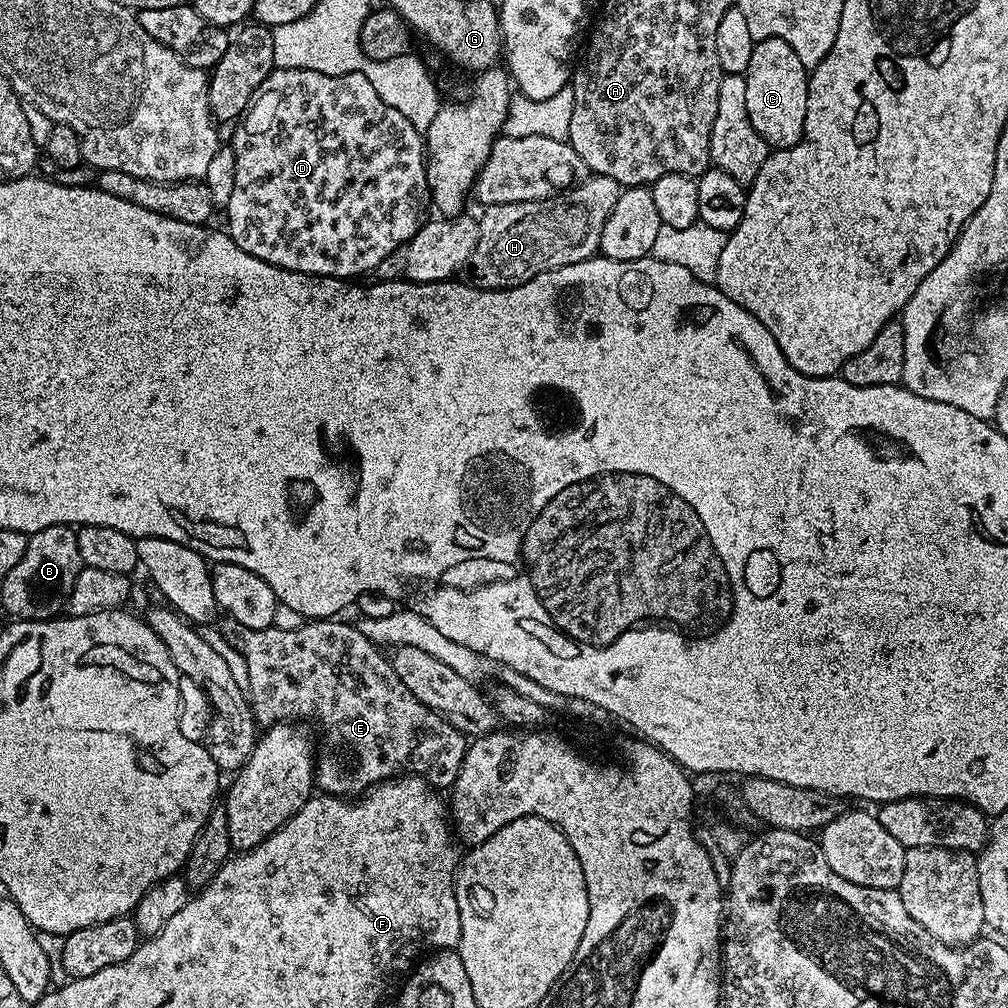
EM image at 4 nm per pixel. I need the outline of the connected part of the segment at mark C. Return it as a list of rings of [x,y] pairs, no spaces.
[[[782,38],[757,40],[750,54],[750,66],[744,72],[746,82],[746,114],[769,149],[789,148],[802,138],[806,126],[806,98],[810,72],[802,66],[798,54],[782,42]]]

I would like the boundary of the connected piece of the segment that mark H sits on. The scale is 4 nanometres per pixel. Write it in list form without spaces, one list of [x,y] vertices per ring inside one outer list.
[[[592,174],[589,175],[588,179],[579,181],[575,188],[570,188],[567,192],[561,192],[559,196],[549,196],[547,200],[539,200],[538,202],[506,202],[505,204],[487,205],[487,207],[483,209],[484,213],[478,216],[480,233],[478,234],[478,242],[474,246],[474,252],[470,261],[470,269],[472,268],[472,276],[470,276],[471,283],[475,284],[477,288],[486,288],[489,292],[496,292],[500,288],[522,286],[526,282],[530,282],[530,278],[534,278],[546,270],[558,270],[562,266],[574,266],[574,262],[589,260],[589,258],[599,253],[602,226],[606,226],[606,218],[610,218],[610,214],[618,202],[621,191],[622,185],[614,182],[614,178]]]

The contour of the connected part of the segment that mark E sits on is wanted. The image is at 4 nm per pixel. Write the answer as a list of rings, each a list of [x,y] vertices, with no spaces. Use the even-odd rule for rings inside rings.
[[[224,618],[219,621],[218,631],[224,636],[226,642],[234,650],[238,650],[246,660],[249,675],[249,684],[246,690],[252,706],[252,717],[256,719],[257,725],[271,726],[281,722],[316,724],[317,730],[320,731],[321,740],[318,740],[318,751],[314,756],[316,762],[315,787],[321,793],[341,798],[356,798],[367,792],[369,788],[381,784],[384,780],[391,780],[405,774],[421,776],[423,780],[427,780],[437,790],[448,790],[455,784],[458,774],[462,770],[462,762],[465,752],[468,751],[469,741],[464,733],[454,726],[450,726],[450,722],[446,722],[440,713],[430,710],[430,706],[418,702],[418,698],[414,698],[414,694],[410,694],[410,690],[406,690],[402,678],[398,678],[398,674],[394,674],[391,659],[387,655],[383,656],[380,653],[383,651],[373,644],[370,638],[366,638],[366,634],[362,634],[355,623],[347,624],[344,618],[312,618],[301,623],[299,628],[277,628],[273,626],[262,630],[250,630],[238,622]]]

